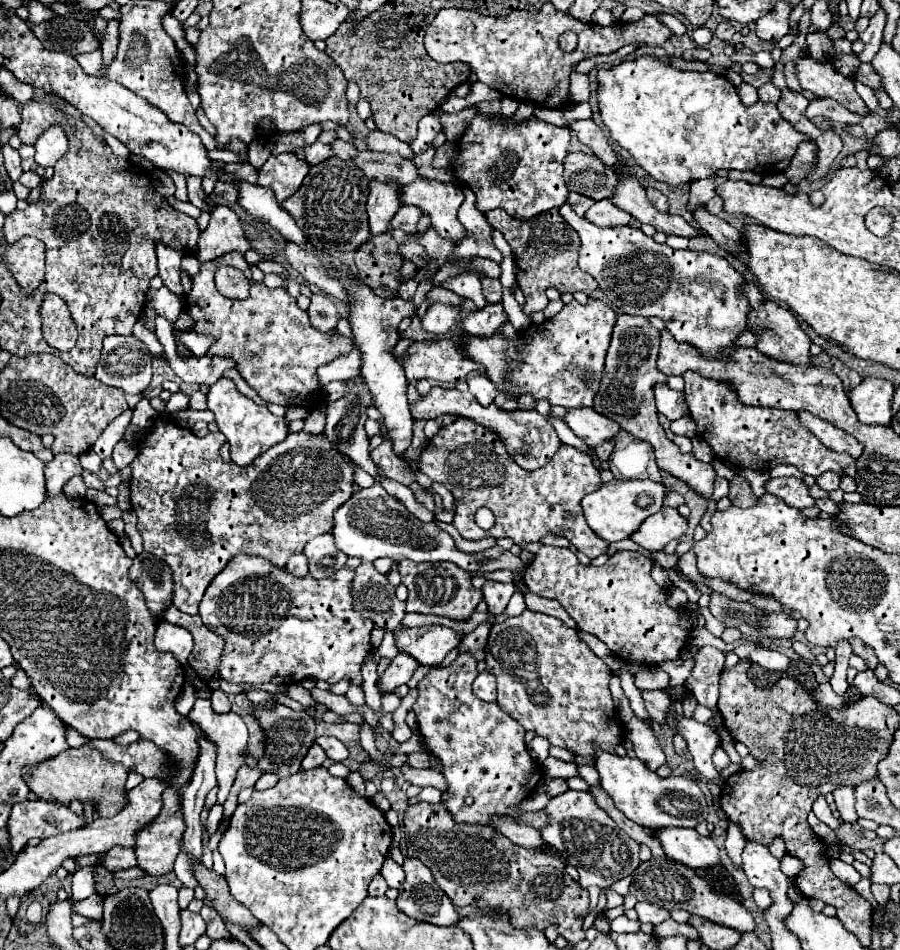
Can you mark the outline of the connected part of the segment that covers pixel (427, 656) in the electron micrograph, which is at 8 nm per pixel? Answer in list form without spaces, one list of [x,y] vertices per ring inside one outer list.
[[[397,626],[393,634],[397,650],[413,656],[423,666],[439,666],[443,658],[451,652],[451,648],[459,644],[461,638],[459,632],[445,626]]]

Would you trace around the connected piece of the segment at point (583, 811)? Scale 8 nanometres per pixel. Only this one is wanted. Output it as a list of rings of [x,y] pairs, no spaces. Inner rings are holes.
[[[567,790],[551,798],[543,812],[549,816],[549,824],[539,830],[541,838],[545,838],[543,842],[553,846],[567,864],[577,868],[579,884],[583,888],[589,886],[609,888],[613,882],[631,876],[635,868],[641,864],[637,842],[629,838],[607,816],[607,812],[595,804],[595,798],[589,792]]]

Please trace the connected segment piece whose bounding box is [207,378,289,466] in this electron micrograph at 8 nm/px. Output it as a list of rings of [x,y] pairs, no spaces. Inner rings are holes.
[[[219,378],[207,392],[207,408],[215,414],[215,420],[219,424],[219,430],[227,436],[229,442],[229,454],[231,460],[237,466],[249,466],[255,458],[259,458],[263,452],[267,452],[271,446],[285,440],[289,434],[289,428],[283,418],[273,416],[265,406],[257,406],[247,396],[239,394],[233,380]]]

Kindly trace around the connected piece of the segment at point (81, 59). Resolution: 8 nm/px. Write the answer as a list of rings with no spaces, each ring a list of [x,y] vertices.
[[[81,54],[77,56],[77,62],[79,66],[83,68],[85,74],[91,74],[91,76],[101,76],[101,58],[99,56],[89,56],[89,54]]]

